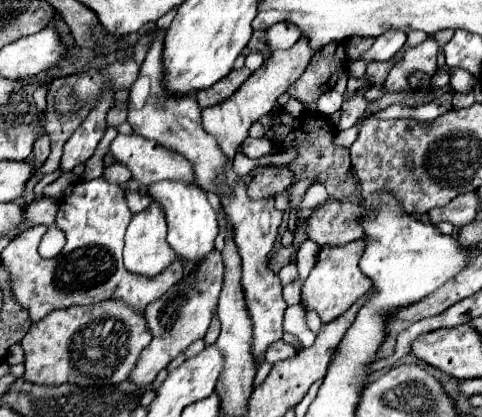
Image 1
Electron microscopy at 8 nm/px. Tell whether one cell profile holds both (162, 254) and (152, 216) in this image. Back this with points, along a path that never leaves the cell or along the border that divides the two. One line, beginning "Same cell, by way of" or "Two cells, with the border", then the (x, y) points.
Same cell, by way of (153, 238)

